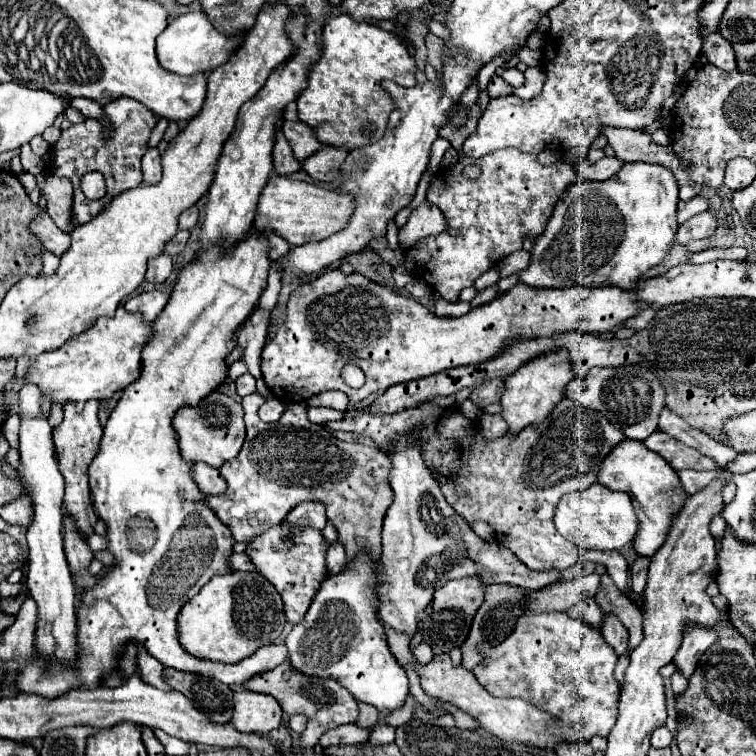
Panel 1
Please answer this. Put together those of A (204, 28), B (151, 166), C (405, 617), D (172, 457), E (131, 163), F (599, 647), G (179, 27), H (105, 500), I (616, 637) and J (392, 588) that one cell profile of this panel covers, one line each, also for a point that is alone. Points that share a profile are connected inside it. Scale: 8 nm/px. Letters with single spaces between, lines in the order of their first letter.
A G
B
C J
D H
E
F
I

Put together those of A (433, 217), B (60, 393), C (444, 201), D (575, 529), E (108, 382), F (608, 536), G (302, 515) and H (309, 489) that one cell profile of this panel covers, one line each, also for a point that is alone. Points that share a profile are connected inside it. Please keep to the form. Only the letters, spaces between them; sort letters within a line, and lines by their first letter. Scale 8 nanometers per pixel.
A
B E
C
D F
G
H

